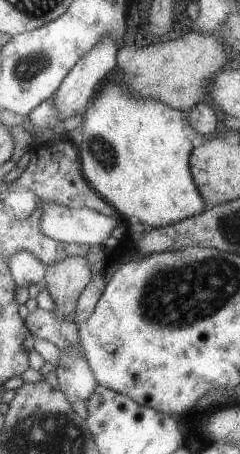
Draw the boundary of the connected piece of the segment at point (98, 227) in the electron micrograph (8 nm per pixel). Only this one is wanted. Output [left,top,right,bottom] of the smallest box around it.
[40,200,121,245]

